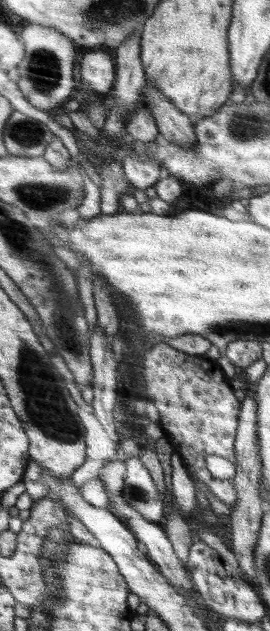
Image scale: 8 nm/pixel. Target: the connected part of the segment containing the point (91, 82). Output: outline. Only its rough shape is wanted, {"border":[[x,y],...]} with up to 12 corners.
{"border":[[93,49],[80,62],[84,86],[107,93],[115,81],[114,55]]}

